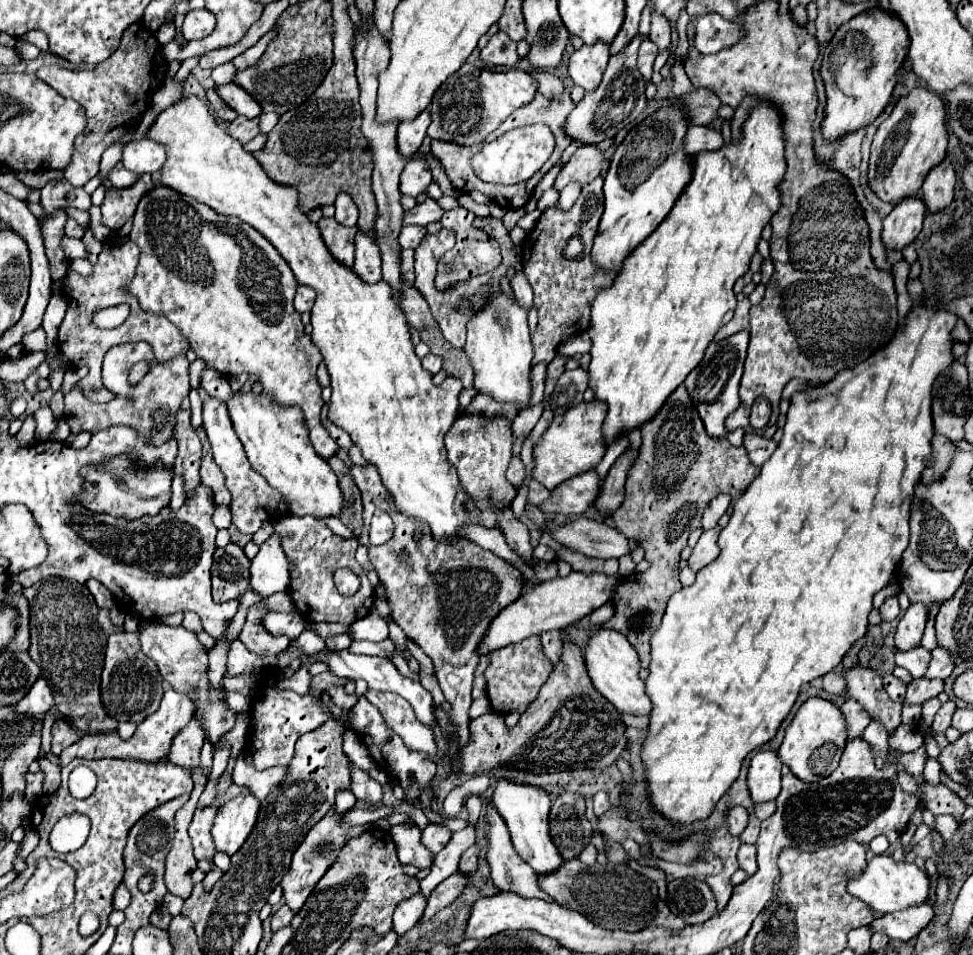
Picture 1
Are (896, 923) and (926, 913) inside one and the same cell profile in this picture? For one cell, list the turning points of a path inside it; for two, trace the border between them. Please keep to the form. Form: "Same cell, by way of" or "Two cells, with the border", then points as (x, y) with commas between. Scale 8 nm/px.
Same cell, by way of (911, 925)

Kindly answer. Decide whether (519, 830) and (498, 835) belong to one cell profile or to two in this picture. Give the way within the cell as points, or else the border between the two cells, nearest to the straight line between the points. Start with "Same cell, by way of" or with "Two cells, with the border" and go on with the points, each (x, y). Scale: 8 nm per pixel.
Two cells, with the border (492, 802), (508, 827), (508, 832), (516, 852), (524, 862), (527, 862), (534, 869), (537, 875)

